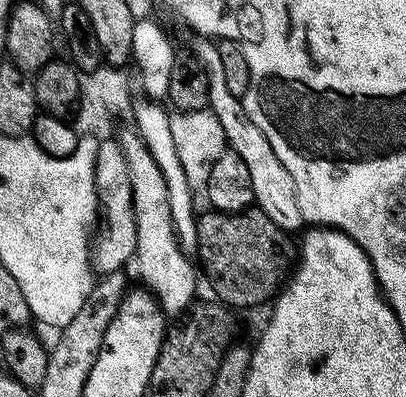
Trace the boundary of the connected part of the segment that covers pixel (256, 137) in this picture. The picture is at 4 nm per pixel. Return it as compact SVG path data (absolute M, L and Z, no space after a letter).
M200 36L195 40L197 42L193 44L191 53L203 66L206 74L207 109L211 110L214 116L218 116L218 124L222 124L225 143L234 152L238 152L238 156L242 156L242 164L246 164L250 172L250 181L254 183L255 205L262 212L266 212L266 216L270 216L270 220L274 220L278 228L289 232L295 232L296 229L299 231L305 225L305 221L302 208L298 208L294 176L290 176L282 160L274 156L274 148L270 148L270 140L266 140L266 136L262 136L262 128L258 128L258 124L250 120L250 116L244 111L243 101L236 98L234 92L230 92L230 88L226 88L226 72L222 69L222 56L218 56L217 43L207 36Z

